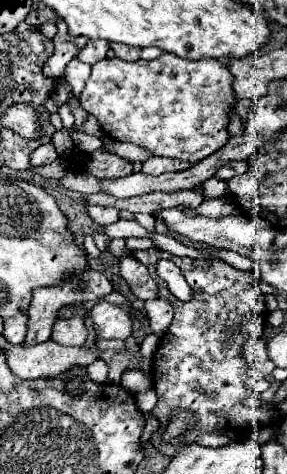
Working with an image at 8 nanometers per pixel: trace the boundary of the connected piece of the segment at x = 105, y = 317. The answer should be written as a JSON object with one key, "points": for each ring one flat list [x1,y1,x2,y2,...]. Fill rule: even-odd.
{"points":[[98,302,90,308,90,316,94,320,94,330,102,338,122,338,130,336,130,314,116,304]]}

